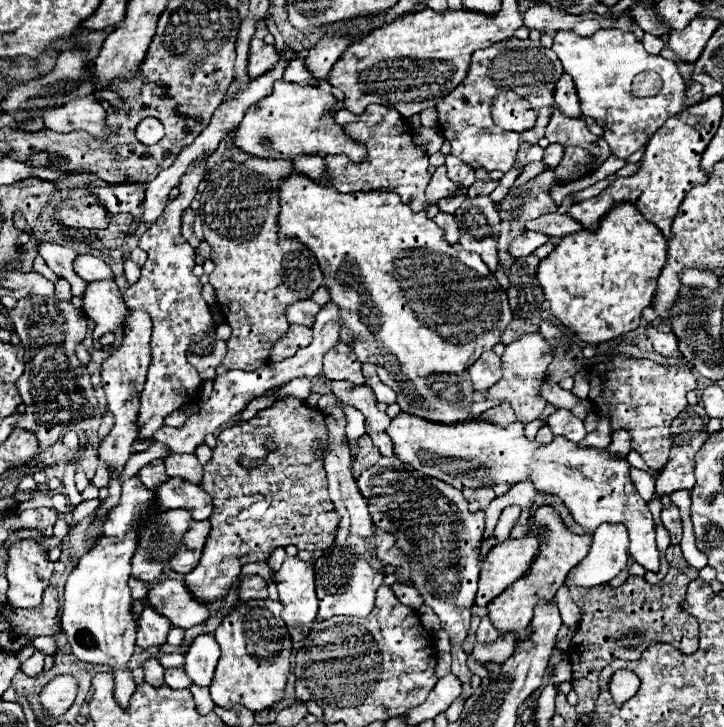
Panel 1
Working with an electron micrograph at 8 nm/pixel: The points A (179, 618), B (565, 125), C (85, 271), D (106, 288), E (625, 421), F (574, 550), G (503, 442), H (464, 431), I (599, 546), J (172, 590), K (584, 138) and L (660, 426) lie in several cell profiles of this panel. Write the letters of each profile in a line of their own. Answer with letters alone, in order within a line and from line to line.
A J
B K
C
D
E L
F
G H
I

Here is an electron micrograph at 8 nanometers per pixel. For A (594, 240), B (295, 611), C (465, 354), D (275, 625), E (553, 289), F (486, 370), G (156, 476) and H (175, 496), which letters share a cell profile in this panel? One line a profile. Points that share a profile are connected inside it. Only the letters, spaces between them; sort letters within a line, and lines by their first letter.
A E
B
C
D
F
G
H

